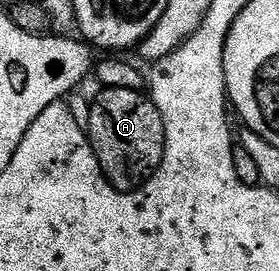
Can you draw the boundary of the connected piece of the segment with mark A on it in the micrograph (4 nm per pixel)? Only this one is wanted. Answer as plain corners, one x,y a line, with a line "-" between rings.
100,88
98,92
87,121
85,117
87,135
91,138
91,146
108,183
117,191
132,193
134,189
140,189
149,178
155,176
157,167
161,167
161,159
165,155
165,123
161,119
161,111
157,111
150,96
140,91

